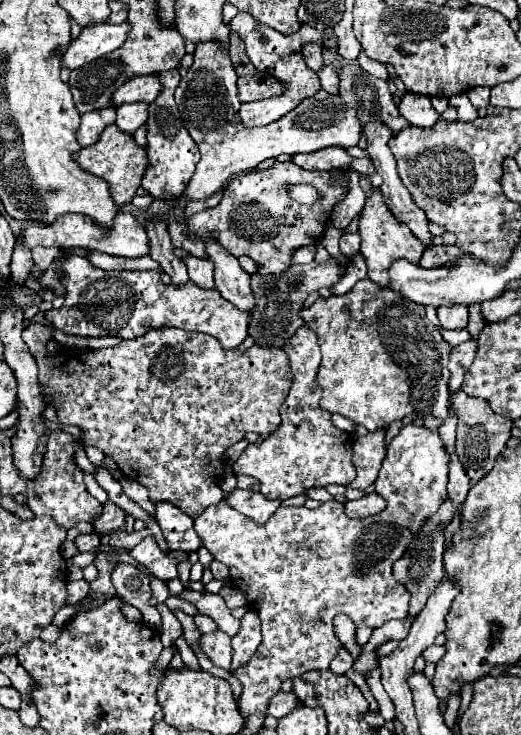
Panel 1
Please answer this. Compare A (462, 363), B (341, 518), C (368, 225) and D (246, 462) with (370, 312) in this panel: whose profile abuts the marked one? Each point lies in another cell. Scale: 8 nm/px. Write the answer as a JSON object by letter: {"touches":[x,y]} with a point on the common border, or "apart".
{"A":{"touches":[449,372]},"B":{"touches":[429,427]},"C":{"touches":[377,283]},"D":{"touches":[318,368]}}

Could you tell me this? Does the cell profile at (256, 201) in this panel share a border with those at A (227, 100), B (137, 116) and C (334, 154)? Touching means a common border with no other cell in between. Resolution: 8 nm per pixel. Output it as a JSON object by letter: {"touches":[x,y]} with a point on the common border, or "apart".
{"A":{"touches":[236,176]},"B":"apart","C":{"touches":[309,169]}}

